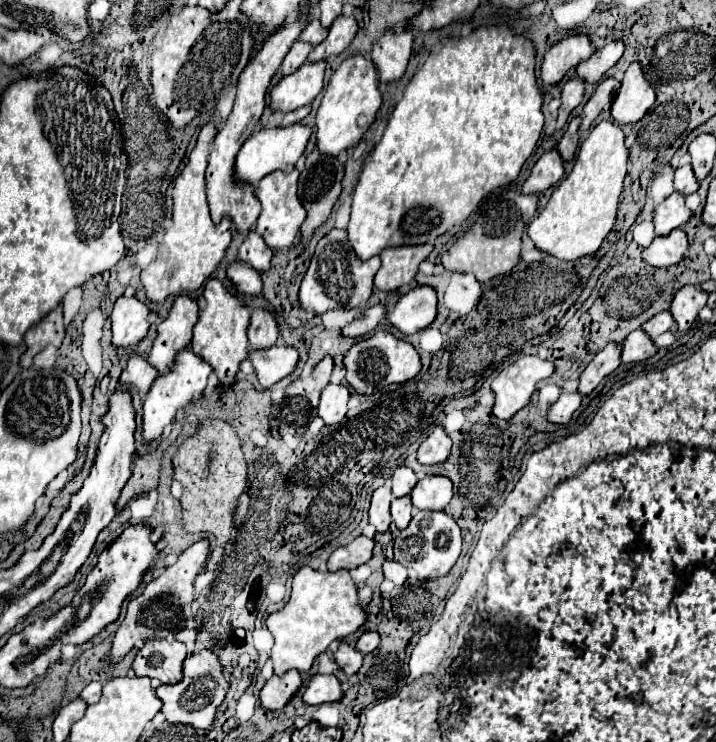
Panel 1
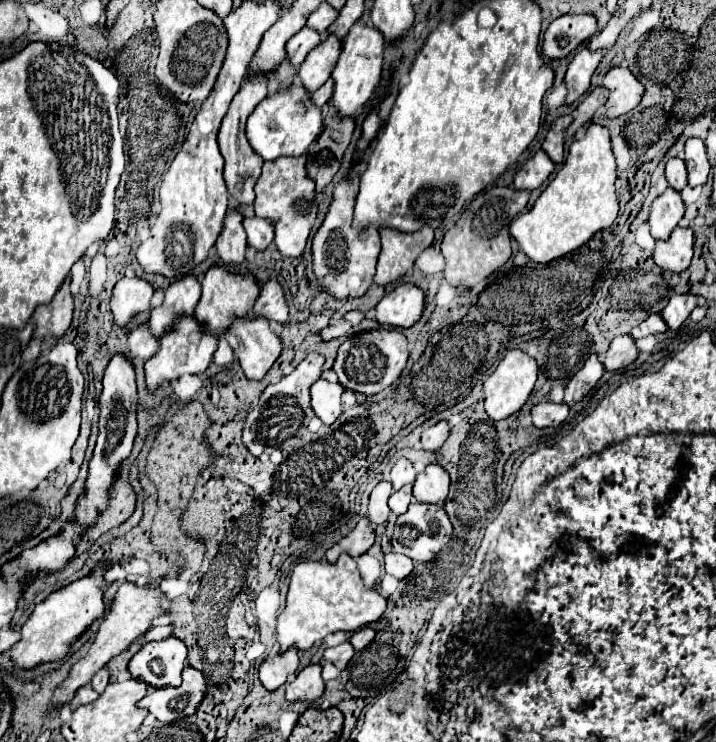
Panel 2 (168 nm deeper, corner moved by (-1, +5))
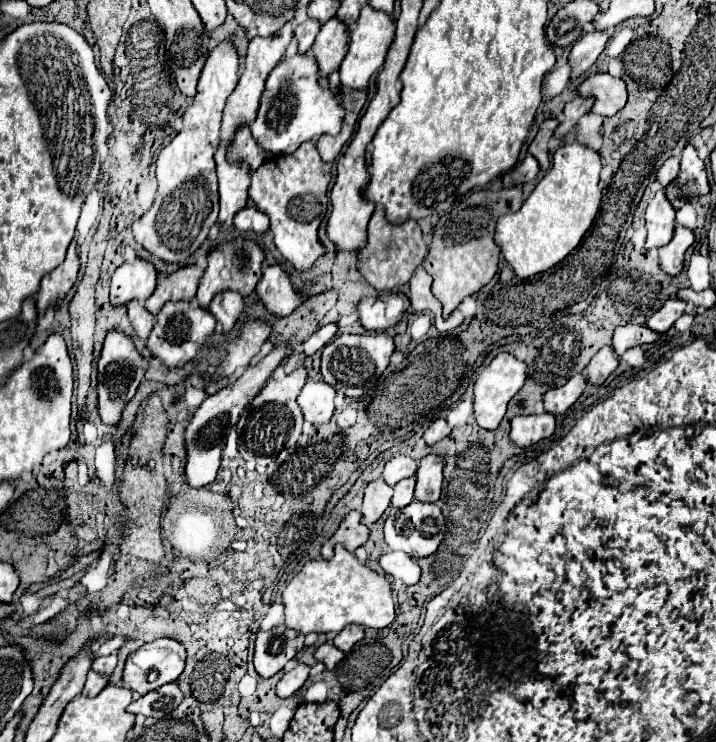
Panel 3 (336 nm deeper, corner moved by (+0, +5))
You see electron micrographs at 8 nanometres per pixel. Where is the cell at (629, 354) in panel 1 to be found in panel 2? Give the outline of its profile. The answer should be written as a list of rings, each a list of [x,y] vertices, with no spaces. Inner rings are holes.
[[[625,334],[625,336],[617,336],[615,340],[611,340],[603,366],[605,370],[619,370],[619,368],[629,366],[635,358],[637,358],[635,342]]]

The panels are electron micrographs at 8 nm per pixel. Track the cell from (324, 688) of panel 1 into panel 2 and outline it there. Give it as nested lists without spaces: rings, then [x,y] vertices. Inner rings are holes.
[[[309,664],[297,674],[297,678],[291,684],[287,684],[285,698],[289,702],[295,702],[295,700],[313,702],[323,694],[323,690],[325,690],[325,682],[321,678],[321,666]]]

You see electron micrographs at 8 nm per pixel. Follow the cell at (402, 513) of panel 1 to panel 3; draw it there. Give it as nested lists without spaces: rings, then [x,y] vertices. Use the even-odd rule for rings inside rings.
[[[406,478],[406,480],[400,480],[396,486],[394,486],[394,496],[392,496],[392,508],[400,510],[404,506],[408,506],[408,502],[412,502],[412,494],[414,494],[414,478]]]

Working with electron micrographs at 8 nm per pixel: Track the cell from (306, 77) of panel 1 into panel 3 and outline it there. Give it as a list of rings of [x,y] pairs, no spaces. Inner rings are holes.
[[[332,18],[322,26],[316,44],[312,46],[312,54],[316,58],[320,78],[326,78],[328,74],[340,68],[344,52],[348,50],[348,40],[350,40],[348,28],[344,28],[340,20]]]

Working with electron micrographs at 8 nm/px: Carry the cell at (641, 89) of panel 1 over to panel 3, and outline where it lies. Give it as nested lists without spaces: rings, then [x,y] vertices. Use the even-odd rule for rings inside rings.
[[[604,72],[604,74],[594,74],[594,76],[586,78],[580,84],[580,96],[596,98],[592,112],[596,108],[596,114],[600,114],[600,116],[614,116],[624,108],[624,104],[628,100],[628,90],[626,90],[626,82],[622,78],[614,78],[608,72]]]

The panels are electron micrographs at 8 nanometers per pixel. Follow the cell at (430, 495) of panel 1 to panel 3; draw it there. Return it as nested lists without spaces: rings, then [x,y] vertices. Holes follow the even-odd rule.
[[[426,456],[422,458],[418,470],[416,470],[416,490],[414,498],[418,502],[436,502],[442,492],[442,468],[444,458],[442,456]]]

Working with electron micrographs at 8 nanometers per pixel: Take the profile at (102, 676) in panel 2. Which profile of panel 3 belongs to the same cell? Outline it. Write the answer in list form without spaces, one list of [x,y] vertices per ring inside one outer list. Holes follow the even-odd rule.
[[[110,654],[110,656],[100,656],[94,660],[92,664],[92,670],[94,672],[100,672],[102,676],[110,676],[116,668],[116,654]]]

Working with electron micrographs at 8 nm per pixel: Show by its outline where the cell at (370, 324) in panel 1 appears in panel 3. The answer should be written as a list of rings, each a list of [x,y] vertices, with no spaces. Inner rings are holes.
[[[326,324],[326,326],[318,328],[318,330],[304,342],[304,354],[306,354],[306,356],[312,356],[312,354],[318,352],[320,348],[324,348],[330,340],[336,338],[336,332],[338,332],[338,326],[336,326],[336,324]]]

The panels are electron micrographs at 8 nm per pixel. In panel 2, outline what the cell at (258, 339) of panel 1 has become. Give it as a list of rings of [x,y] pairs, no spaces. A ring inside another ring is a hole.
[[[277,278],[267,280],[261,286],[261,294],[259,294],[259,298],[253,306],[253,314],[271,318],[279,324],[285,324],[287,322],[287,312],[289,312],[289,308],[287,308],[287,298],[285,298],[283,286],[279,284]]]

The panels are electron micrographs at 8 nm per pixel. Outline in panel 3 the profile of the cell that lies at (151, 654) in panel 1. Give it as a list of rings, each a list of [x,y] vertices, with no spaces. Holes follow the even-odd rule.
[[[172,638],[154,640],[128,656],[124,684],[138,694],[146,694],[172,680],[178,680],[184,670],[184,660],[186,650],[180,642]]]

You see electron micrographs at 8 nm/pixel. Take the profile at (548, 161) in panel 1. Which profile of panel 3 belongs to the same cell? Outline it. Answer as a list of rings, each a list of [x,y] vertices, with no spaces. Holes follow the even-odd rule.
[[[528,154],[516,168],[512,168],[510,172],[506,172],[502,176],[502,184],[504,184],[504,188],[522,186],[526,182],[532,182],[538,174],[540,174],[540,166],[538,166],[536,158],[532,154]]]

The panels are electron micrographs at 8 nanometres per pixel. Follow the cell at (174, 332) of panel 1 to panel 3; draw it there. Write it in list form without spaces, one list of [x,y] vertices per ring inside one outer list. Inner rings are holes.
[[[186,266],[166,276],[162,282],[158,282],[154,294],[146,300],[146,310],[152,316],[156,316],[162,310],[162,306],[170,300],[192,300],[196,296],[196,288],[202,274],[204,274],[202,268]]]

